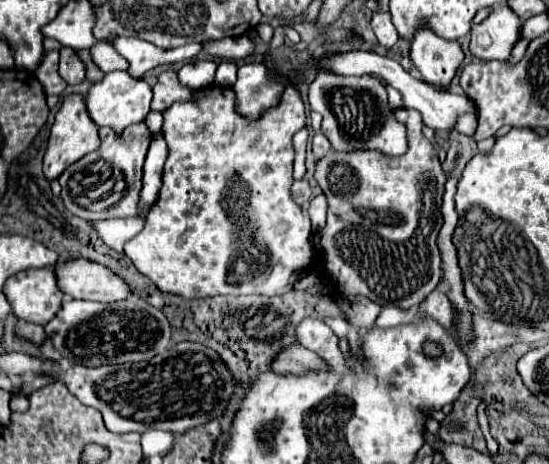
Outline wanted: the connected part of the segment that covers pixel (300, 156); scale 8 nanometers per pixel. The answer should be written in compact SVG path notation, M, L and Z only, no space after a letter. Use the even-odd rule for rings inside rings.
M303 127L293 135L293 147L295 147L295 177L305 175L305 149L307 149L309 129Z

